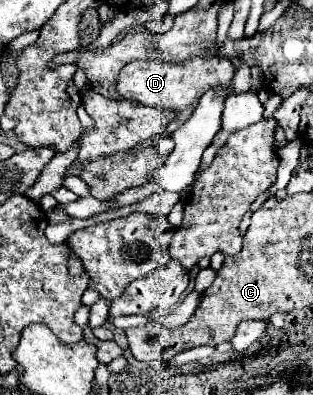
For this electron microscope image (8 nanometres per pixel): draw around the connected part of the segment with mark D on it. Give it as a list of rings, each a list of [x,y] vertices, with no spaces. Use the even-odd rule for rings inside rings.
[[[199,57],[191,59],[185,65],[173,65],[173,63],[161,63],[155,61],[133,61],[127,63],[117,81],[117,93],[127,99],[137,99],[141,105],[151,105],[165,109],[175,115],[183,115],[191,109],[195,109],[197,99],[207,93],[209,89],[217,87],[233,87],[233,63],[227,57]]]

